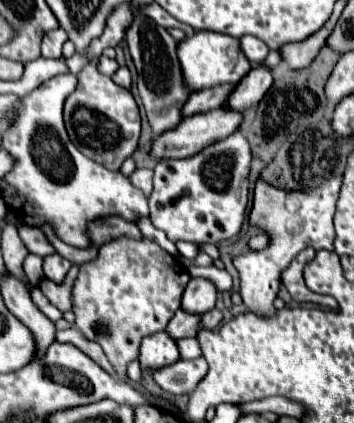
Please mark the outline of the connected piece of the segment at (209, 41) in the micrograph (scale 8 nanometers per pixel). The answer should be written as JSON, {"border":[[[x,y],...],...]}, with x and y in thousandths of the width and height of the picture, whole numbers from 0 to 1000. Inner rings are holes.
{"border":[[[554,73],[548,83],[525,87],[503,106],[503,139],[514,149],[514,173],[520,173],[525,201],[537,201],[542,215],[588,210],[616,196],[667,201],[712,163],[712,149],[695,144],[695,130],[684,125],[672,92],[638,87],[633,78],[593,78],[593,73]]]}

